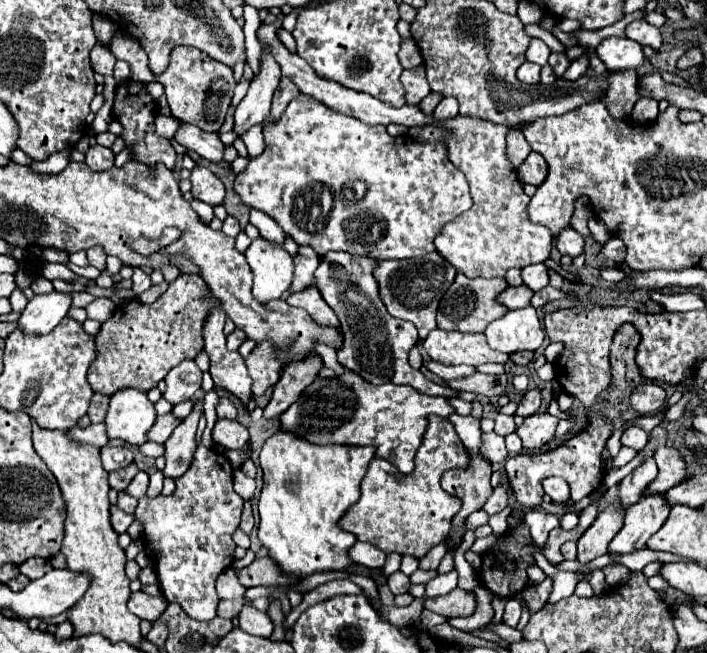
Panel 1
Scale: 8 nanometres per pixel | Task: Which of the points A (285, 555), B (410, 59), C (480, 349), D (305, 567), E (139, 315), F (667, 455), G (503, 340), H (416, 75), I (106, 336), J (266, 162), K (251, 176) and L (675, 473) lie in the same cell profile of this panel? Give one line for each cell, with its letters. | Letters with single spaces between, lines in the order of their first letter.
A D
B
C
E I
F L
G
H
J K

